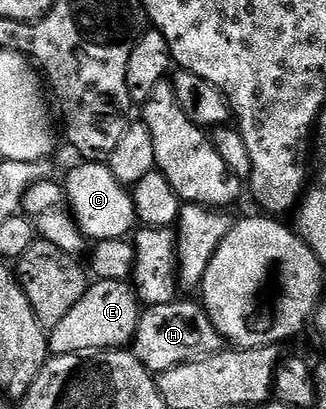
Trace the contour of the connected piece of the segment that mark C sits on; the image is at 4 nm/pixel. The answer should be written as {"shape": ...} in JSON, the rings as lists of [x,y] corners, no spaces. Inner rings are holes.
{"shape":[[[81,161],[68,174],[66,193],[68,209],[71,210],[85,239],[93,243],[115,238],[128,238],[133,233],[132,226],[137,225],[136,213],[129,187],[122,185],[103,162]]]}

